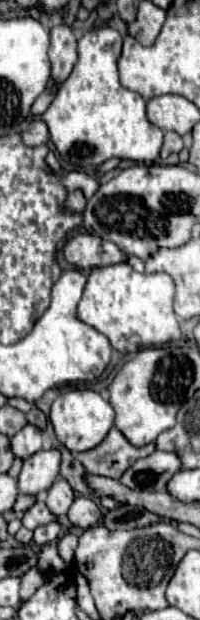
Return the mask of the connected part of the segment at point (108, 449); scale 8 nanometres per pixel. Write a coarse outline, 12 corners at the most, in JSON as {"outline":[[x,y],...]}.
{"outline":[[116,427],[74,457],[90,475],[120,479],[154,443],[134,447]]}

